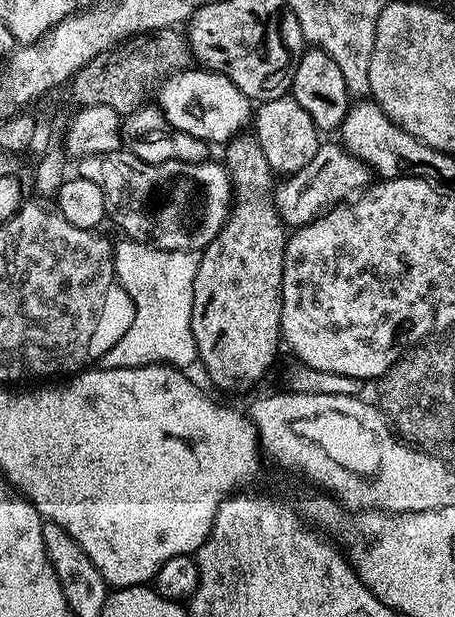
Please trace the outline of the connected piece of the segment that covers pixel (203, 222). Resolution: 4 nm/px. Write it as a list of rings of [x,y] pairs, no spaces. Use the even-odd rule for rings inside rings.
[[[114,150],[108,154],[91,154],[79,162],[79,175],[89,183],[97,184],[104,196],[106,217],[116,222],[133,242],[143,242],[146,246],[156,246],[161,250],[189,250],[202,252],[220,232],[233,205],[233,187],[226,165],[208,160],[201,163],[165,162],[147,163],[137,155]]]

